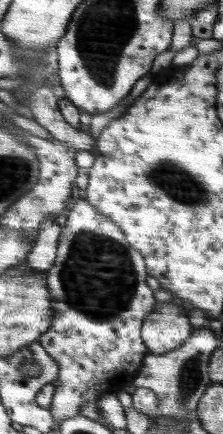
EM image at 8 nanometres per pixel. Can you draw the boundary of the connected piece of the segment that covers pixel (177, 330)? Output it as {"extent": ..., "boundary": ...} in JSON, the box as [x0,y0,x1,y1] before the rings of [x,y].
{"extent":[143,304,191,353],"boundary":[[[159,304],[144,320],[143,339],[149,353],[173,352],[189,335],[191,324],[175,304]]]}

